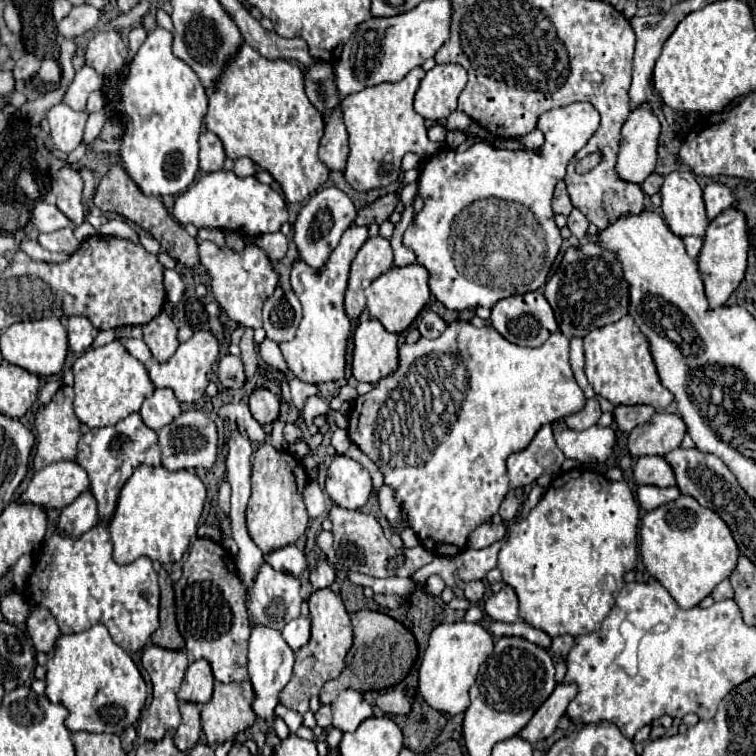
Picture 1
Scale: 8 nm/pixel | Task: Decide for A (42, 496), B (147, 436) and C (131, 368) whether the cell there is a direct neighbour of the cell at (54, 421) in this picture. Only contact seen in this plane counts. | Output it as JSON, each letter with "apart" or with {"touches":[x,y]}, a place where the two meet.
{"A":{"touches":[53,462]},"B":{"touches":[77,447]},"C":{"touches":[72,406]}}

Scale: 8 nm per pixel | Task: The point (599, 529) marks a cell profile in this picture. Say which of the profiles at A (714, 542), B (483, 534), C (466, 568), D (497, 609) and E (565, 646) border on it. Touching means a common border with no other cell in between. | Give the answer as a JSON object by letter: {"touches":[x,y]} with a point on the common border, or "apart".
{"A":{"touches":[638,537]},"B":{"touches":[506,531]},"C":{"touches":[498,553]},"D":{"touches":[517,599]},"E":{"touches":[563,634]}}

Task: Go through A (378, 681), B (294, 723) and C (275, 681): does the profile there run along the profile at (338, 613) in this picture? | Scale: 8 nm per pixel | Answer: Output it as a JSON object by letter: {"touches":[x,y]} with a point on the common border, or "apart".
{"A":{"touches":[345,656]},"B":{"touches":[291,708]},"C":{"touches":[290,677]}}

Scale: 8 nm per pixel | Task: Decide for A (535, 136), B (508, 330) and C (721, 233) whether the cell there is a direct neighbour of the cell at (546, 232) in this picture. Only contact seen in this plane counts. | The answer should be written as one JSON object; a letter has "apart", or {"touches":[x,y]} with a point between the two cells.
{"A":{"touches":[543,139]},"B":{"touches":[517,294]},"C":"apart"}

